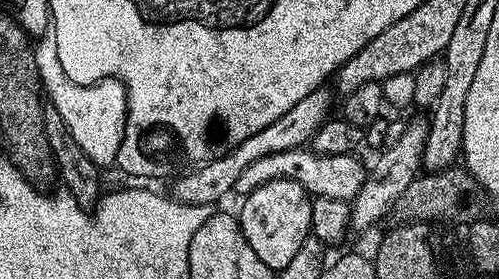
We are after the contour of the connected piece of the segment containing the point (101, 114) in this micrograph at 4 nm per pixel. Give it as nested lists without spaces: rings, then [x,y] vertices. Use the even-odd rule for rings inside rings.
[[[42,35],[37,38],[37,43],[33,46],[35,63],[38,69],[38,76],[41,80],[41,88],[44,90],[45,96],[48,98],[49,104],[56,107],[56,111],[60,115],[60,119],[68,127],[68,131],[72,135],[72,139],[76,139],[76,143],[80,145],[80,151],[84,151],[84,155],[88,155],[88,159],[92,159],[92,163],[99,167],[105,165],[113,166],[118,159],[120,151],[120,143],[126,134],[126,94],[118,91],[118,93],[98,93],[94,97],[96,91],[94,85],[81,85],[73,81],[69,72],[64,68],[62,60],[58,57],[58,42],[53,36],[46,37]]]

